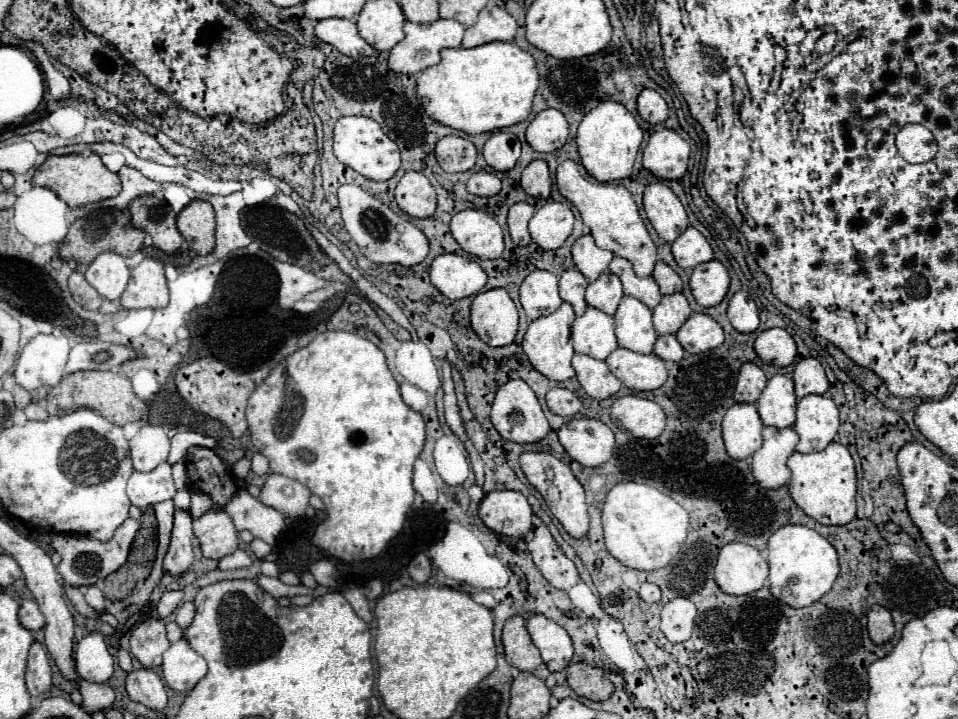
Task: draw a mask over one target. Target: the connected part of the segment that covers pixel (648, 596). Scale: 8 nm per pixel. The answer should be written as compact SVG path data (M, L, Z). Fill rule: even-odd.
M642 584L640 586L640 598L644 600L644 602L658 602L660 600L660 588L656 586L656 584Z

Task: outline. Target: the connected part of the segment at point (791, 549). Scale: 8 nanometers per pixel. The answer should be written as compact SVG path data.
M786 524L770 536L768 566L768 584L772 596L792 608L804 608L814 604L832 588L834 580L838 578L838 554L834 546L818 532L798 524Z

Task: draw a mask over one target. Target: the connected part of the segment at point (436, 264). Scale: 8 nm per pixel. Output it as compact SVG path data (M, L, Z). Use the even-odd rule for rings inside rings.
M440 254L430 266L432 284L450 300L474 296L486 284L486 274L476 260L458 254Z

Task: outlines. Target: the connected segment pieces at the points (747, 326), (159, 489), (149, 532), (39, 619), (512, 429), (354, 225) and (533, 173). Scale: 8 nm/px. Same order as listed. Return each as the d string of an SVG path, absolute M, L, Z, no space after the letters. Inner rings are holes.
M740 290L730 298L726 314L736 332L750 334L758 328L758 308L746 290Z
M168 462L160 464L152 472L134 472L128 480L126 494L130 502L138 508L146 508L150 504L158 504L174 498L174 482L172 482L172 466Z
M152 506L144 510L140 522L142 524L132 542L126 564L104 580L102 588L110 600L124 600L134 590L136 582L148 578L156 560L156 518Z
M22 600L20 610L18 610L18 620L24 628L36 632L40 628L44 628L44 616L38 610L38 604L34 600Z
M508 380L504 386L500 386L500 390L496 392L492 410L490 410L490 422L494 424L494 428L504 440L510 440L516 444L540 442L550 432L542 406L536 394L532 394L532 388L524 380Z
M344 184L338 188L338 208L342 212L342 220L346 232L358 244L360 254L370 258L376 264L402 264L414 266L420 264L428 254L428 240L422 230L418 230L410 220L394 214L386 204L364 192L360 186Z
M544 160L530 162L522 172L522 188L528 196L534 198L550 198L550 172Z

